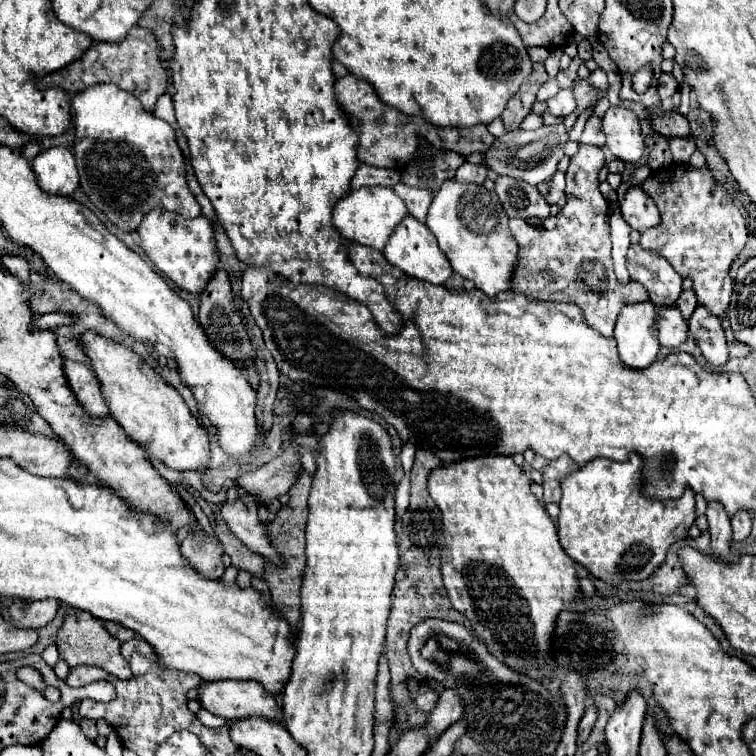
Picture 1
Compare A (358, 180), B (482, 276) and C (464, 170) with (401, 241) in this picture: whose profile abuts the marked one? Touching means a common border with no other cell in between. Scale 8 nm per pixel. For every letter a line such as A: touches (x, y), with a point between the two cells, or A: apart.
A: apart
B: touches (439, 247)
C: apart

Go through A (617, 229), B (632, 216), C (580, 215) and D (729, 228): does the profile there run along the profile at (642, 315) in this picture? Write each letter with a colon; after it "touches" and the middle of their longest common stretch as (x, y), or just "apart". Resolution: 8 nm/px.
A: apart
B: apart
C: touches (622, 310)
D: apart

